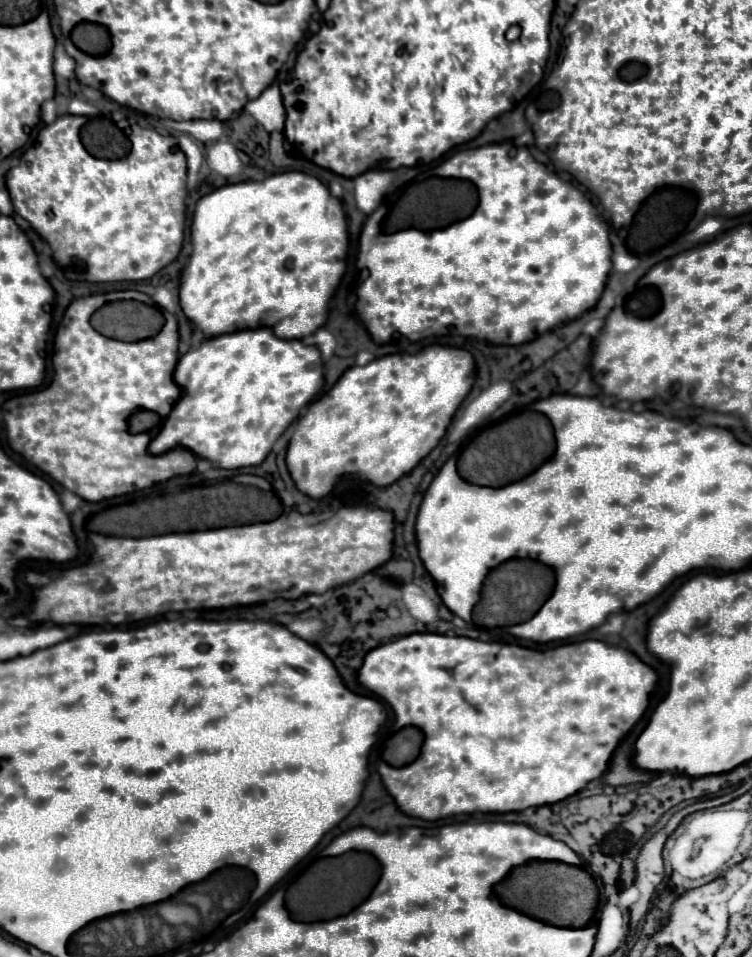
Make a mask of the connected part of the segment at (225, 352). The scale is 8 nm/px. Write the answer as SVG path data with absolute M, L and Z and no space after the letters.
M259 327L205 339L199 349L179 359L173 381L181 387L181 397L157 437L149 443L149 453L161 455L179 445L197 455L197 459L211 461L215 467L241 469L263 463L273 443L297 419L301 407L322 394L323 363L317 347L307 347L297 339L279 339L269 327Z

